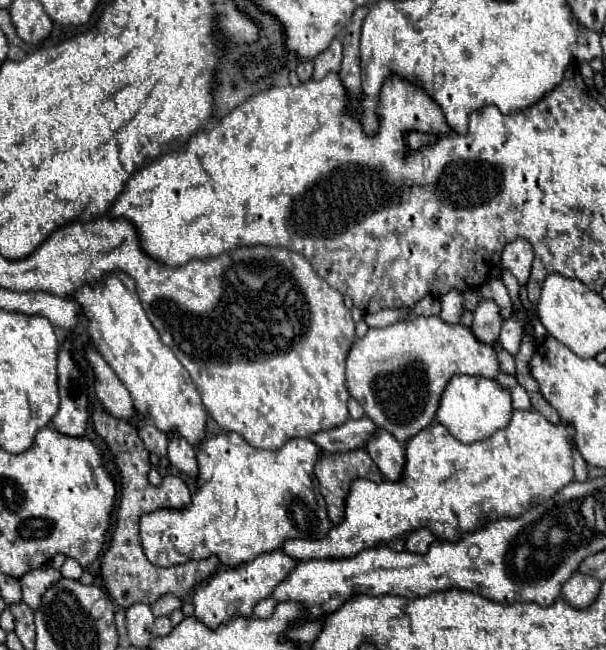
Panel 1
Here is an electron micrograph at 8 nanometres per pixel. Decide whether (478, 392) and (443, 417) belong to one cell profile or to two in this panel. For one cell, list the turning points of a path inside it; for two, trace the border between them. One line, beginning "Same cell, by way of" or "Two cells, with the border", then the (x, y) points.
Same cell, by way of (466, 412)

